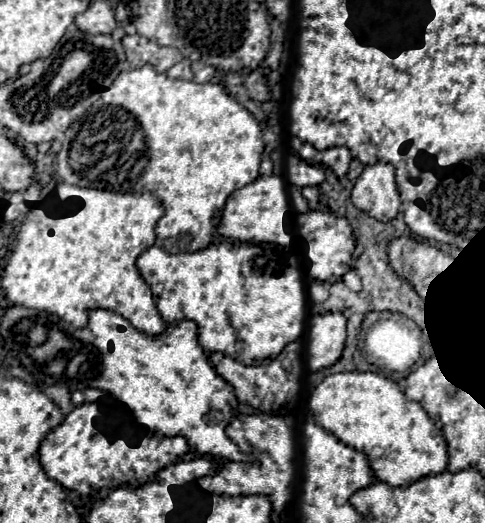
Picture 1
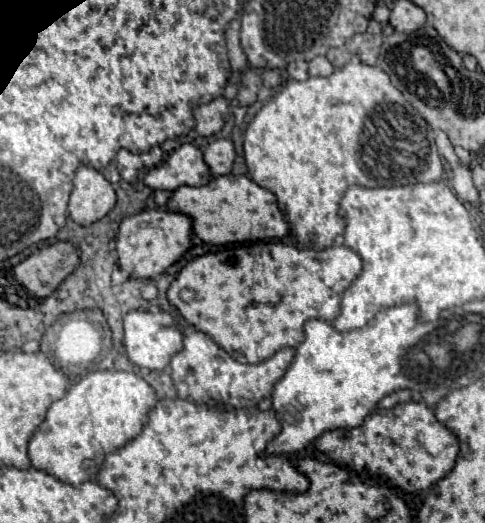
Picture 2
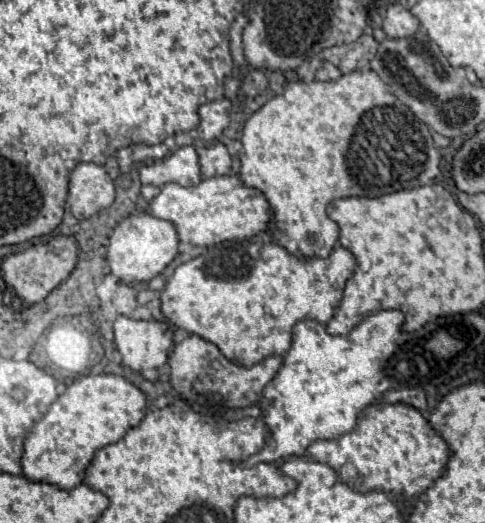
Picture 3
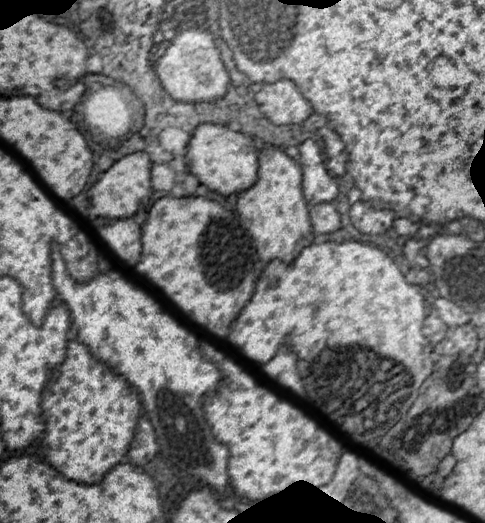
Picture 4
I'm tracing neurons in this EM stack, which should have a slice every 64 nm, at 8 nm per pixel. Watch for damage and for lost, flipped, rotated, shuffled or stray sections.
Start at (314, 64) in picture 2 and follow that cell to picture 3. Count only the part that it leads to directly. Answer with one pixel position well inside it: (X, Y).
(326, 73)

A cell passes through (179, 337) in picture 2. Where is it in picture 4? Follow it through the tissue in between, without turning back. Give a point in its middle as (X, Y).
(124, 189)

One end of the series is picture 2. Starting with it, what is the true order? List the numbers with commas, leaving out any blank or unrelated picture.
2, 1, 3, 4

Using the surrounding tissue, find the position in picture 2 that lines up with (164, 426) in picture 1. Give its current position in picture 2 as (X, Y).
(334, 425)

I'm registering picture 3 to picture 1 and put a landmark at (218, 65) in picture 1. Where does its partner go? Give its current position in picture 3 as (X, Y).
(289, 64)

